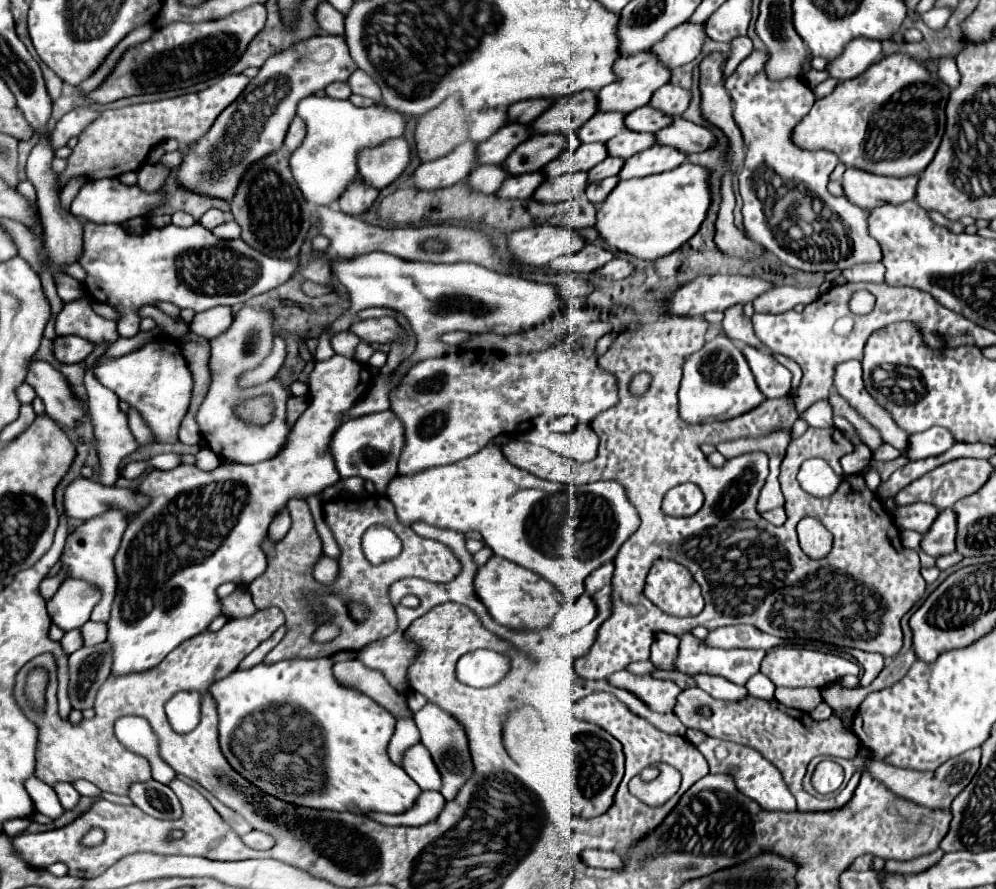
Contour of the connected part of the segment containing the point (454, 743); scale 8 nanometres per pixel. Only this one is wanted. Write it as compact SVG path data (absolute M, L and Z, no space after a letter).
M424 705L416 717L414 723L420 731L420 741L422 745L430 751L432 761L436 763L436 767L440 769L440 777L442 777L442 787L440 793L446 801L452 801L458 793L458 789L468 781L468 777L472 775L472 761L470 761L470 753L468 753L468 743L466 743L466 735L464 729L458 725L458 721L454 721L454 717L450 717L448 713L444 713L438 705Z

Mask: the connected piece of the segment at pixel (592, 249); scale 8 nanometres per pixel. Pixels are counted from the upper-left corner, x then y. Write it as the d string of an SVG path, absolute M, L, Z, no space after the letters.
M586 245L580 253L552 259L552 261L548 263L548 269L550 269L552 273L566 273L566 271L570 271L570 273L584 275L584 273L596 271L598 267L602 267L602 265L608 263L610 259L614 259L614 255L610 255L608 249L598 247L598 245Z

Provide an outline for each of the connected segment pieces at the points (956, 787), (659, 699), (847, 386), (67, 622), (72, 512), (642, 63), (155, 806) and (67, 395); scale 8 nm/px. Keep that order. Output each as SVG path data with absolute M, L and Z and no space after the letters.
M970 749L968 755L964 753L964 755L960 755L956 759L946 761L944 765L940 765L936 769L936 773L898 768L886 763L880 763L880 761L872 761L872 759L865 760L859 756L855 756L853 759L834 758L834 760L844 769L845 778L841 789L846 786L854 772L858 771L862 774L865 770L868 770L874 779L884 783L884 787L888 787L896 797L904 797L904 799L908 799L908 801L912 801L916 805L924 805L928 809L950 809L952 799L956 799L956 795L976 775L976 771L980 767L980 749Z
M628 671L612 673L608 677L612 685L618 685L622 689L632 691L638 695L644 703L648 703L654 711L672 711L676 703L676 695L682 691L674 681L664 681L664 679L654 679L650 675L632 675Z
M852 359L852 361L846 361L836 367L834 387L854 409L858 409L882 433L884 443L894 445L898 451L906 449L908 433L902 431L900 427L896 427L894 421L890 419L890 415L884 411L884 407L876 405L876 401L864 389L860 361Z
M66 579L48 601L48 615L54 625L64 631L82 627L90 619L90 611L100 601L96 585L80 579Z
M76 477L64 491L64 511L66 517L74 519L92 519L106 511L108 507L116 505L128 513L140 511L148 503L146 497L140 493L134 493L132 489L120 489L120 487L104 487L102 483L86 477Z
M642 51L630 57L620 57L616 59L616 65L612 67L616 73L616 81L612 85L606 85L604 89L598 91L598 101L600 101L600 109L598 111L620 111L620 113L630 113L638 107L644 107L652 93L662 87L664 83L668 83L670 79L670 69L666 69L664 65L658 63L658 59L654 57L652 51Z
M154 779L130 785L128 797L136 807L156 819L180 819L182 815L182 807L174 791Z
M32 359L28 363L28 373L24 379L30 387L34 387L36 395L44 401L46 413L60 421L60 425L78 425L84 417L82 403L72 395L70 385L64 375L46 361Z

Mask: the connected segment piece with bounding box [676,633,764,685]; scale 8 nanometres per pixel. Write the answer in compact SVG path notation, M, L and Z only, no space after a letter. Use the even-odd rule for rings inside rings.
M686 633L680 641L680 657L676 669L682 673L710 673L722 675L732 683L744 685L760 669L764 651L760 649L710 649L702 645L696 637ZM740 653L740 657L738 657ZM694 669L694 671L688 671Z

